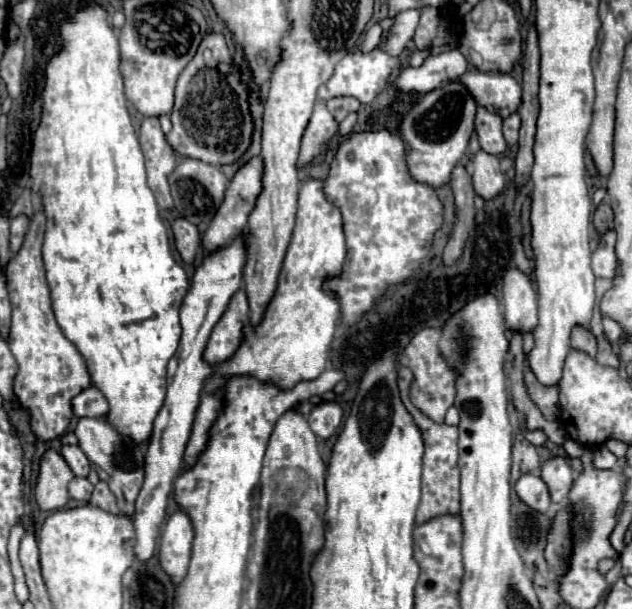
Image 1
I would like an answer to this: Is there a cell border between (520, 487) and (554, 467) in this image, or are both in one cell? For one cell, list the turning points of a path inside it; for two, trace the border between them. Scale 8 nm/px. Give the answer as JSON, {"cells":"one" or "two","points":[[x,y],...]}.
{"cells":"two","points":[[539,472],[540,477],[545,481],[545,484],[547,484],[547,486],[549,487],[549,494],[554,505]]}

